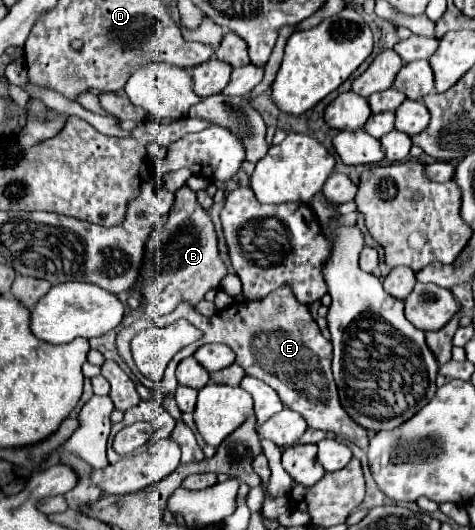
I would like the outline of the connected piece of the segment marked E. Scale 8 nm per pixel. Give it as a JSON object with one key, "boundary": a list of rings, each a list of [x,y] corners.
{"boundary":[[[283,285],[282,288],[276,288],[274,292],[270,292],[266,298],[260,298],[260,300],[252,300],[252,302],[234,302],[230,308],[226,310],[220,310],[216,312],[214,316],[204,316],[200,314],[192,304],[188,302],[180,302],[176,306],[176,310],[168,316],[162,316],[162,318],[150,318],[150,316],[142,316],[140,320],[136,320],[132,326],[126,326],[118,332],[118,338],[116,338],[116,346],[118,346],[118,352],[124,356],[126,364],[130,366],[130,370],[134,372],[136,370],[136,362],[132,360],[132,350],[130,350],[130,332],[138,332],[142,328],[148,328],[148,326],[166,326],[166,324],[174,324],[176,320],[180,318],[186,318],[190,324],[194,324],[196,328],[200,328],[204,332],[204,338],[196,344],[190,344],[186,348],[182,348],[168,364],[166,368],[166,374],[164,374],[164,380],[160,384],[156,382],[150,382],[152,388],[156,390],[158,394],[158,400],[144,400],[142,404],[138,406],[132,406],[130,410],[124,412],[124,420],[118,422],[118,424],[112,424],[112,432],[109,434],[107,442],[107,458],[114,464],[118,460],[122,460],[124,456],[132,456],[132,472],[140,472],[142,464],[144,464],[144,458],[142,454],[154,446],[148,444],[136,448],[134,452],[130,454],[118,454],[112,450],[112,440],[116,436],[118,430],[122,430],[124,426],[130,426],[134,422],[140,422],[140,420],[148,420],[152,422],[152,426],[156,428],[156,432],[160,432],[160,438],[166,438],[170,436],[170,432],[174,430],[174,418],[166,412],[166,408],[162,406],[162,398],[166,394],[174,394],[178,382],[176,382],[176,376],[174,376],[174,370],[178,366],[180,360],[192,356],[204,342],[222,342],[226,346],[230,346],[236,354],[236,364],[240,364],[248,374],[260,378],[262,382],[266,382],[270,388],[276,390],[276,394],[280,396],[280,400],[284,402],[284,406],[288,406],[290,410],[296,410],[300,412],[308,426],[310,428],[316,428],[316,430],[324,430],[324,432],[334,432],[336,436],[342,436],[346,438],[348,442],[354,442],[356,446],[360,446],[362,450],[368,448],[368,430],[362,428],[360,424],[356,424],[354,420],[350,420],[350,416],[346,414],[346,410],[342,408],[340,404],[340,398],[338,398],[338,390],[336,390],[336,384],[334,384],[334,376],[332,376],[332,370],[330,370],[330,362],[332,362],[332,344],[330,340],[326,340],[318,328],[318,324],[314,322],[312,314],[310,314],[310,308],[302,302],[298,302],[294,298],[294,292],[289,286]]]}

